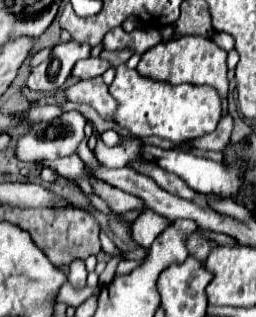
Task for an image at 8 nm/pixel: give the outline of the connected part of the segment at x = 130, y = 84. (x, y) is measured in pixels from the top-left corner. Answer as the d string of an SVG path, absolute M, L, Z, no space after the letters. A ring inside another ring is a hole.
M125 64L117 66L117 76L109 86L111 96L117 100L113 120L133 132L135 136L161 136L171 142L189 142L199 136L211 134L221 118L221 96L209 85L180 84L172 86L153 82L129 70Z

